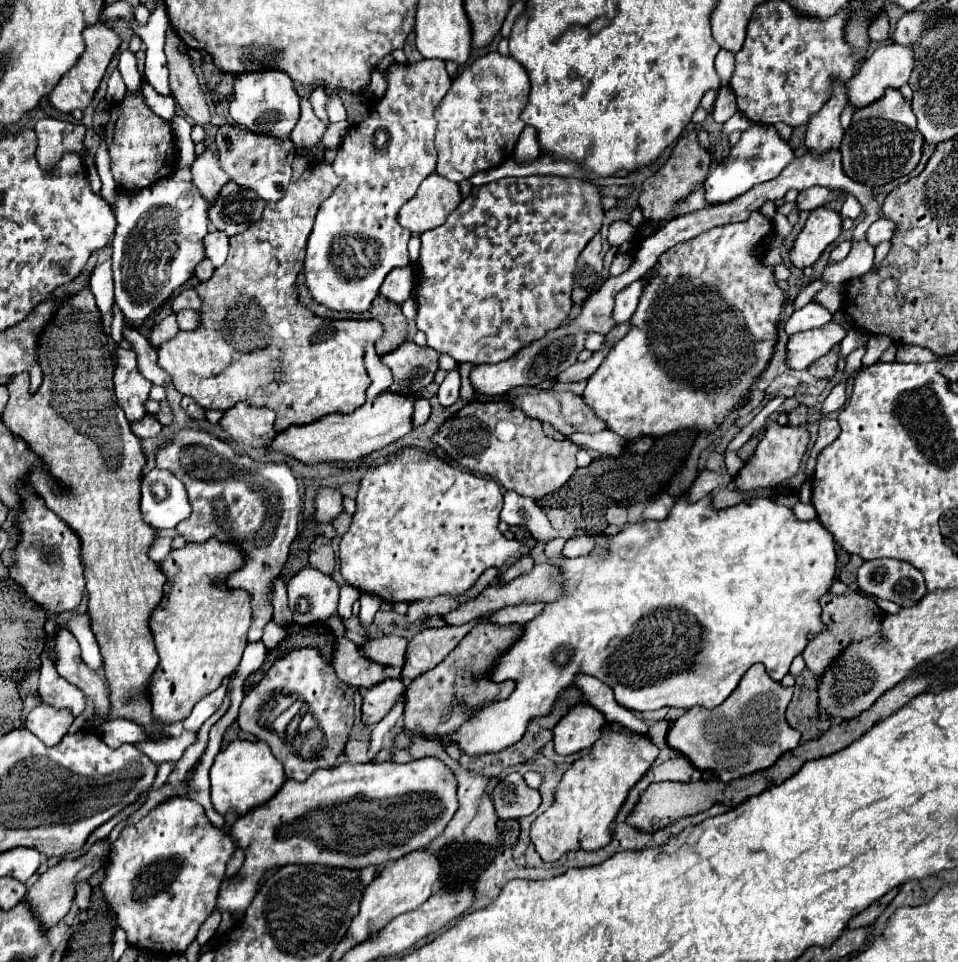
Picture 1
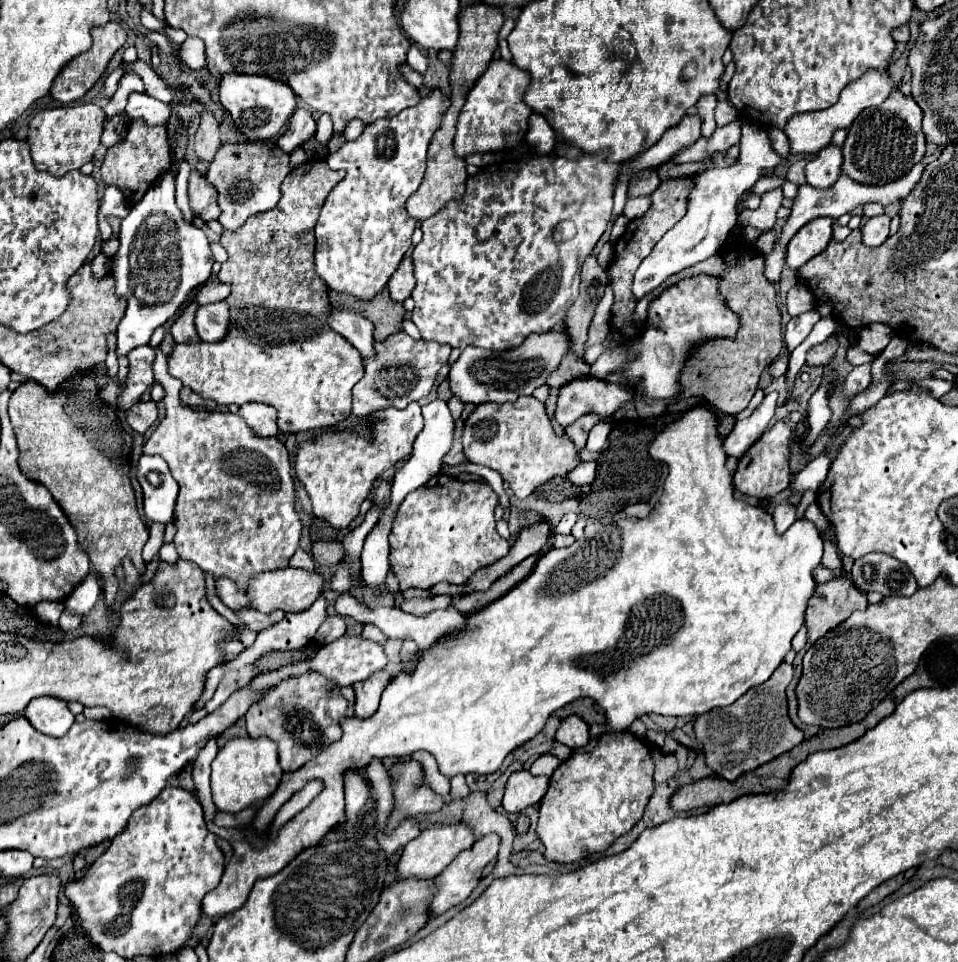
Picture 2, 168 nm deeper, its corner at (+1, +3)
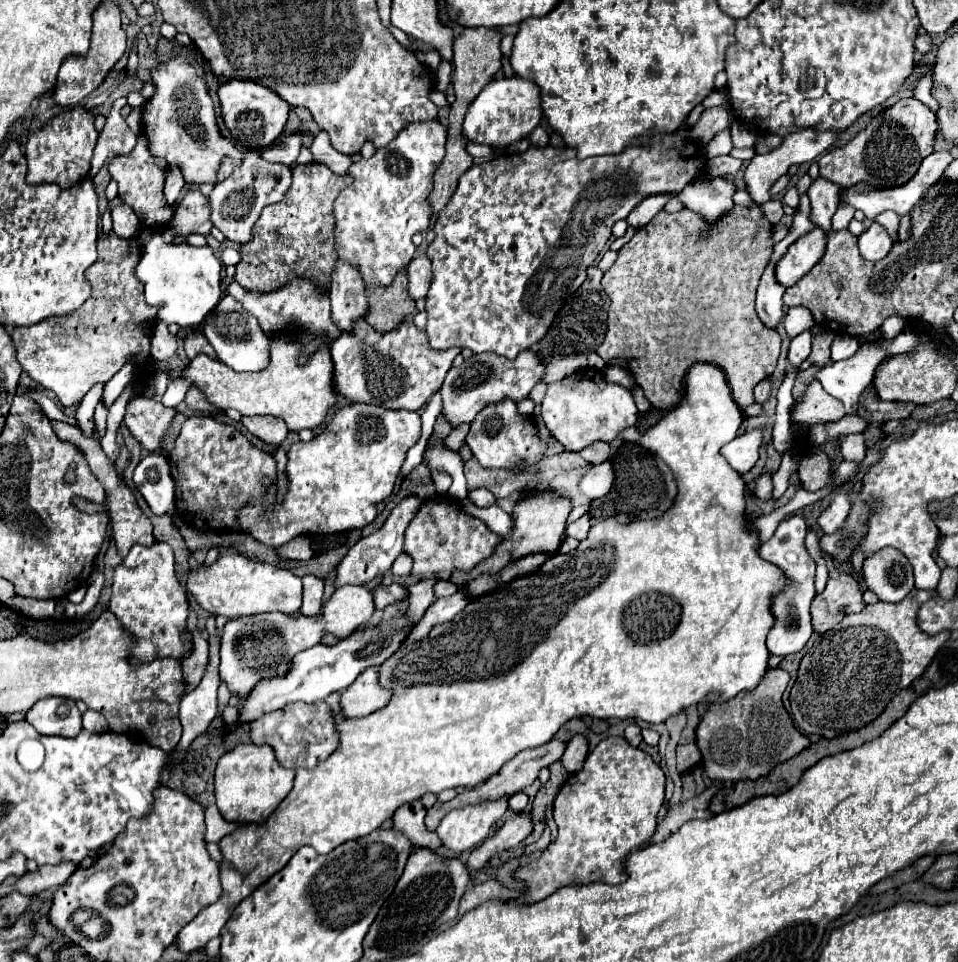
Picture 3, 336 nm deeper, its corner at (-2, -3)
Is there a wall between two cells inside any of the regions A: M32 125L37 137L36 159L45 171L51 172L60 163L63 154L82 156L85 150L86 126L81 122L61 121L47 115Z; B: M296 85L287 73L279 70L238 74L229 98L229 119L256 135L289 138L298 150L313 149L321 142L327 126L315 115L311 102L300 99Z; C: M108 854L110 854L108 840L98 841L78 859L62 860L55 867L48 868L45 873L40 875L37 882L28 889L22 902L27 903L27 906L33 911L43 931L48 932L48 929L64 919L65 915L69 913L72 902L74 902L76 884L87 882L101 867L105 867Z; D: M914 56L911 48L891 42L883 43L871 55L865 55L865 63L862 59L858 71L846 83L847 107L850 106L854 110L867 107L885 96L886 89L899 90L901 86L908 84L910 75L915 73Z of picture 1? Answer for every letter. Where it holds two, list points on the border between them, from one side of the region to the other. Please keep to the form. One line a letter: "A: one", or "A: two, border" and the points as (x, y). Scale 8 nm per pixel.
A: one
B: two, border (300, 99), (298, 121), (288, 137)
C: one
D: one

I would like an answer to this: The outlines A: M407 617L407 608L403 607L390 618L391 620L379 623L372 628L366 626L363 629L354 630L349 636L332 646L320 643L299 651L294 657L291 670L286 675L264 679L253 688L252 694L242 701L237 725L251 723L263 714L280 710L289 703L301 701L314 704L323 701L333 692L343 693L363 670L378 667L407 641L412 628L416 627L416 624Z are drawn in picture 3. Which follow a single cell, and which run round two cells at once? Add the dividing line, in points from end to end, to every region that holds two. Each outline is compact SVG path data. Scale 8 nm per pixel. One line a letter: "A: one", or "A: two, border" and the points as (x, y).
A: one

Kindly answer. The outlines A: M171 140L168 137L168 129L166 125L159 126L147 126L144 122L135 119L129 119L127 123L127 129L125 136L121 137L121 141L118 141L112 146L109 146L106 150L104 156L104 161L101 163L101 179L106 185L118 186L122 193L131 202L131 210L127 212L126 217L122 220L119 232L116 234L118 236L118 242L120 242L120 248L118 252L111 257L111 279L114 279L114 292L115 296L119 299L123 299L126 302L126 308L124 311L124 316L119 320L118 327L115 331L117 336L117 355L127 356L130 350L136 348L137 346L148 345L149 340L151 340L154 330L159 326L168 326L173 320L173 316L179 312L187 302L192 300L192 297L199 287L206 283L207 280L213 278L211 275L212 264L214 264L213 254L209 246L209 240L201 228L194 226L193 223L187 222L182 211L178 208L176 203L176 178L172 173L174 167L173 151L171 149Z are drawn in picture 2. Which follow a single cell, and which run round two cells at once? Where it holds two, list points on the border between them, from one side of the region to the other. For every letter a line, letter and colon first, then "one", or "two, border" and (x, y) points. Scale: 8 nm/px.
A: two, border (171, 170), (160, 175), (146, 189), (143, 195), (131, 205)

